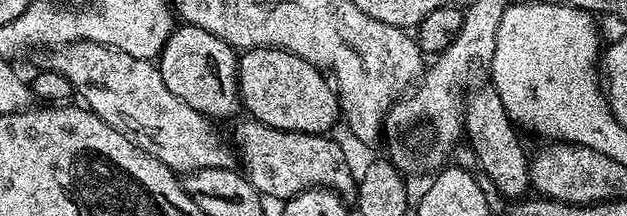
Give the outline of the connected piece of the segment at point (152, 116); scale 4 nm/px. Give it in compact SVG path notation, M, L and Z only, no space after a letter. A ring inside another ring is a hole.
M90 40L62 44L48 55L48 71L63 74L74 93L85 99L84 107L103 118L107 126L119 130L123 138L159 158L172 172L188 174L204 168L230 167L230 145L221 141L220 134L213 129L214 121L175 98L167 90L161 69L154 61L131 58L123 50Z

